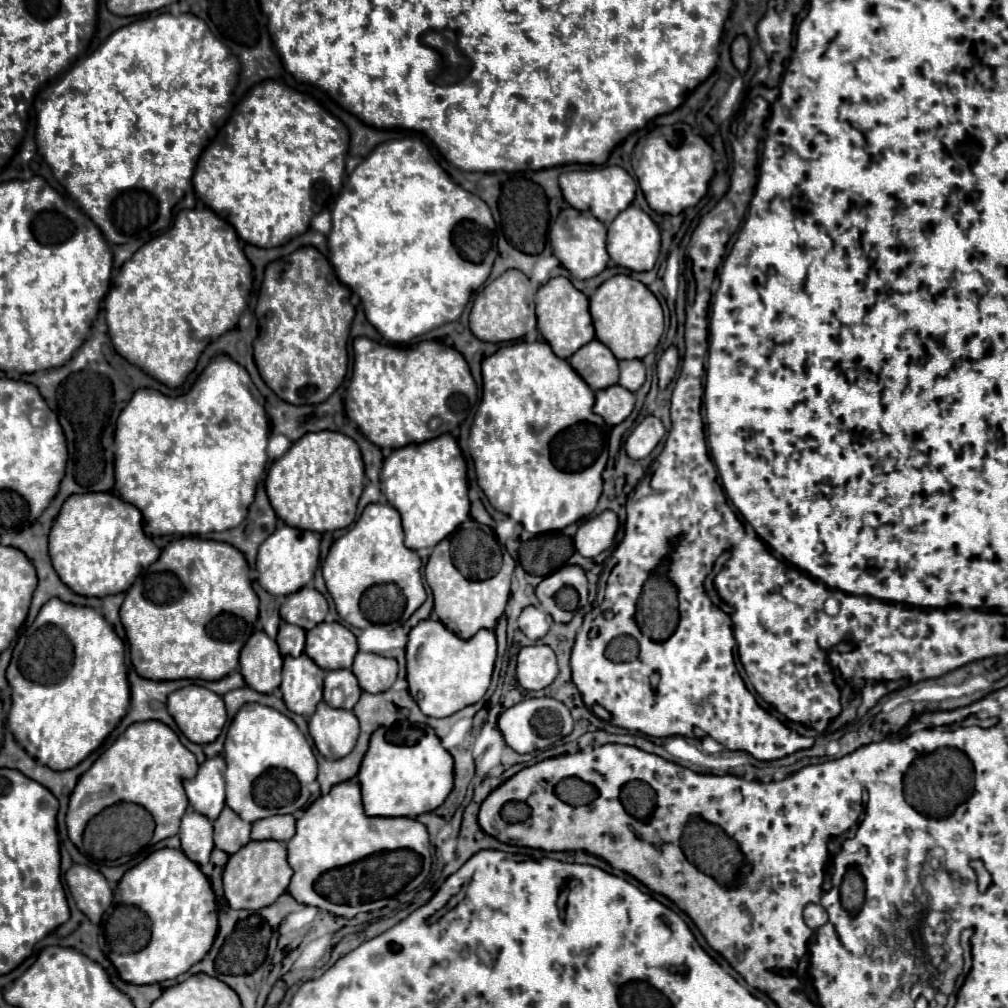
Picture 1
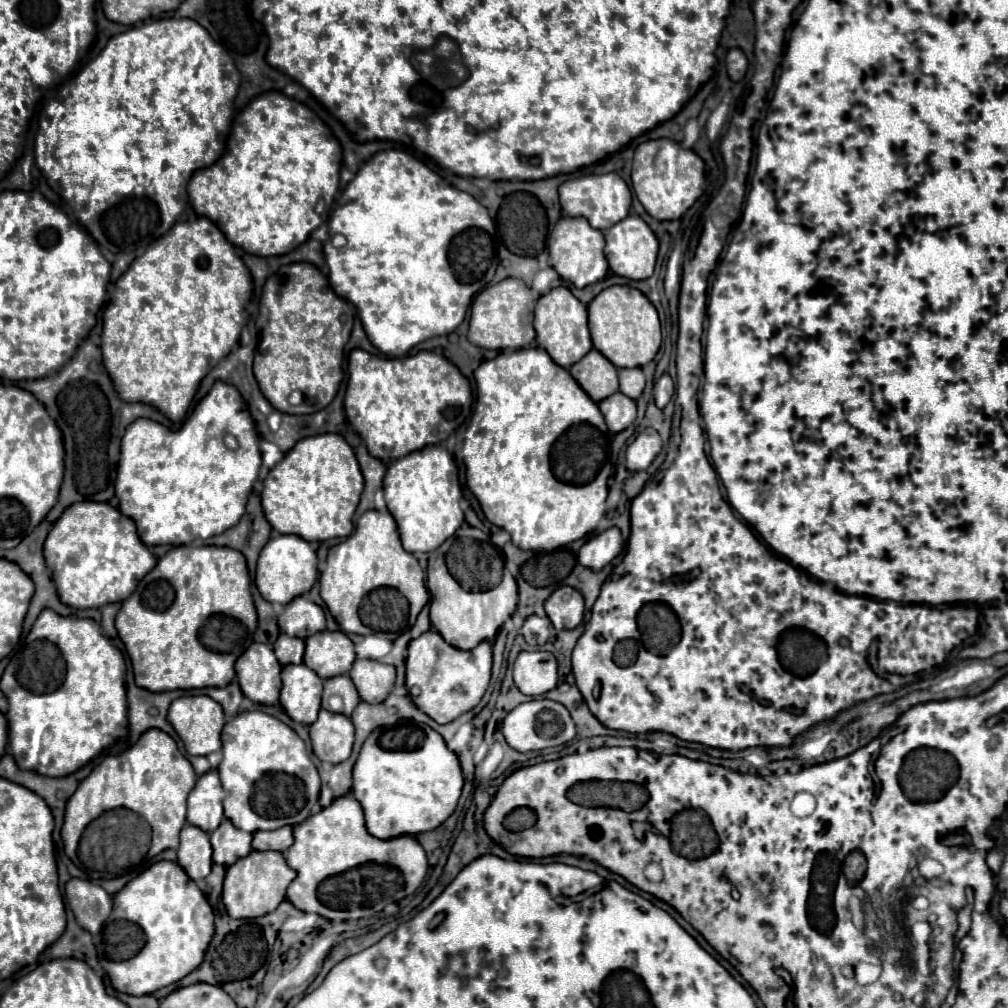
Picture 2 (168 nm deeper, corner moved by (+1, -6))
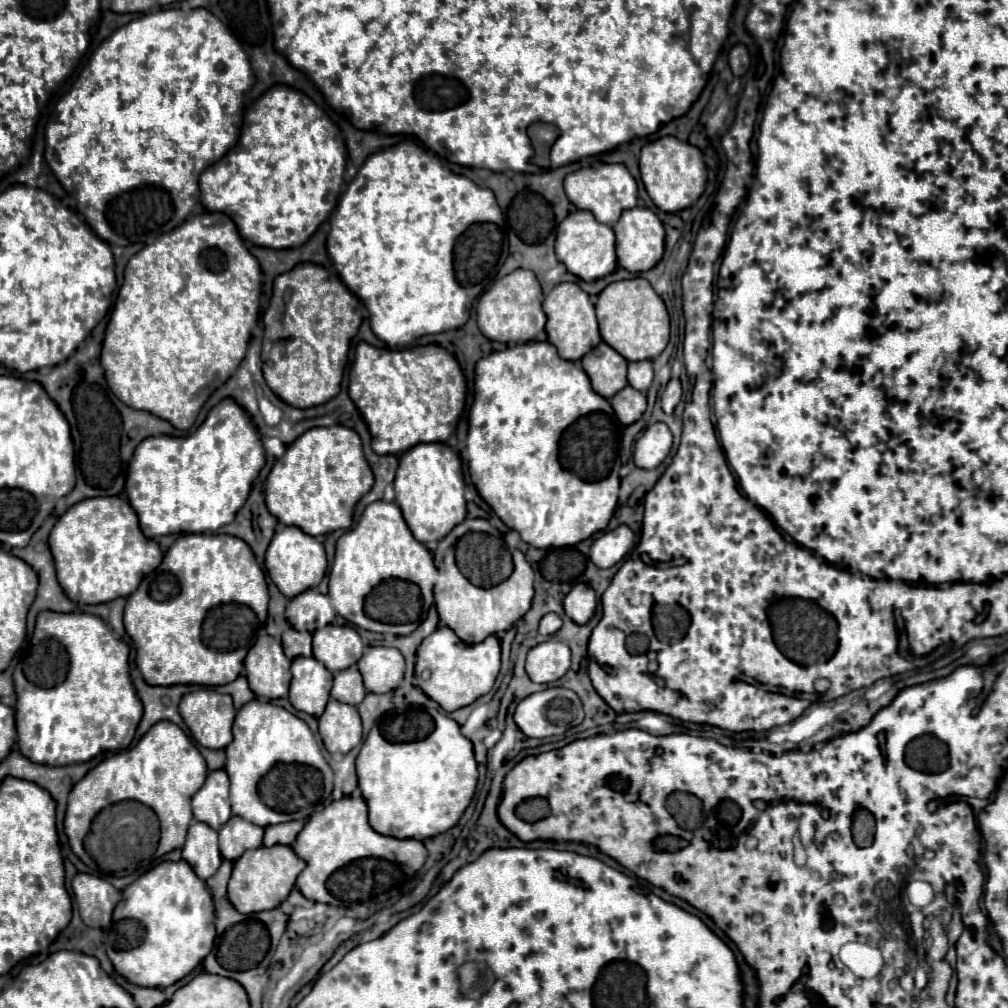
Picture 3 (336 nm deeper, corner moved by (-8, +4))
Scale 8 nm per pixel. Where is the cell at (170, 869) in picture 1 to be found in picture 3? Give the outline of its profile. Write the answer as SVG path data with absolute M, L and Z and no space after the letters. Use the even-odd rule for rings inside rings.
M185 860L161 862L139 876L123 890L123 898L112 918L117 940L105 942L107 956L113 962L115 972L137 986L167 988L187 976L213 948L213 898L205 888L205 882L189 870ZM125 918L129 920L122 920Z

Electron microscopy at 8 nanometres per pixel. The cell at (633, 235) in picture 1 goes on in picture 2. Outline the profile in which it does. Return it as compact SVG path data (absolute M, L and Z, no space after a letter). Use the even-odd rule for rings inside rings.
M626 216L618 224L614 224L610 230L606 230L604 254L614 274L630 278L630 280L646 280L652 276L654 266L656 266L658 238L640 216Z

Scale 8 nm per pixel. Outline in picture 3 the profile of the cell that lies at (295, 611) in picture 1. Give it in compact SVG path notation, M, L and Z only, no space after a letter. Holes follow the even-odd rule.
M317 588L305 590L303 594L295 596L287 610L285 618L295 630L307 630L313 632L321 626L327 626L335 620L335 610L329 600L329 596L323 596Z

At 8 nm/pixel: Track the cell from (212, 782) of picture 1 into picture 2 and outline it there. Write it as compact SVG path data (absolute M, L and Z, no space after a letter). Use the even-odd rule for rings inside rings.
M208 770L202 774L188 796L188 822L204 828L204 832L212 832L220 826L224 812L222 812L224 788L220 784L218 772Z

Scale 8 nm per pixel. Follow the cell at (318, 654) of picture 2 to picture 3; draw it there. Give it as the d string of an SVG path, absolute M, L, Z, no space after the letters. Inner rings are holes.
M325 626L313 632L313 656L329 672L353 666L363 654L363 642L351 626Z

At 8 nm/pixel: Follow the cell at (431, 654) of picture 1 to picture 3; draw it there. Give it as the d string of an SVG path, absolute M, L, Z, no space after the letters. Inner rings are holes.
M439 626L431 636L427 636L421 642L417 650L415 678L417 678L417 686L431 700L435 700L443 710L453 712L463 706L469 706L479 696L487 694L495 684L499 666L501 666L501 648L497 636L489 636L481 644L469 646L461 642L453 630L449 630L447 626ZM423 670L431 670L431 676L427 680L421 678Z

